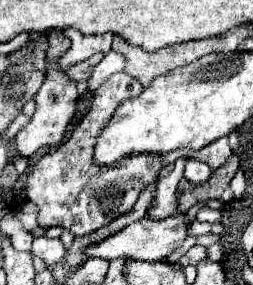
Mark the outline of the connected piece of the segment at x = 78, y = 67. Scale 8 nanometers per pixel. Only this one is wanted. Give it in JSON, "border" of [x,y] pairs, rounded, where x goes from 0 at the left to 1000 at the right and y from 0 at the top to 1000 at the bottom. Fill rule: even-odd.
{"border":[[[383,182],[375,196],[360,196],[352,211],[336,211],[336,218],[320,218],[320,225],[296,225],[296,232],[281,232],[273,239],[273,267],[289,267],[304,288],[336,288],[336,281],[352,281],[352,260],[368,253],[368,239],[399,218],[399,204],[407,204],[407,189],[399,182]]]}

